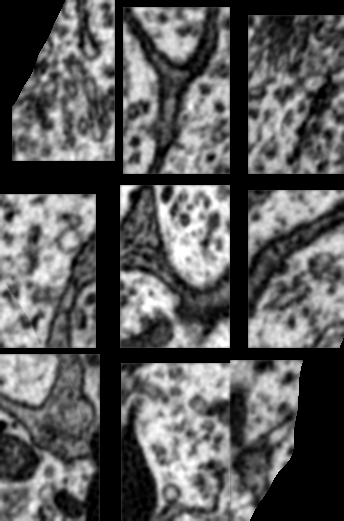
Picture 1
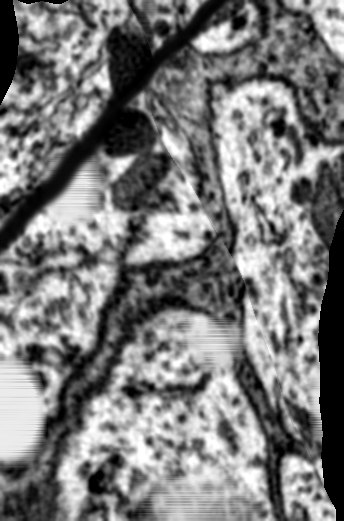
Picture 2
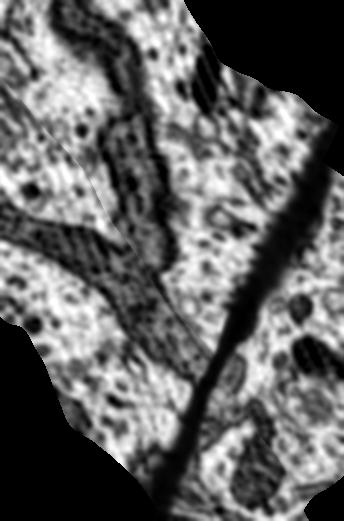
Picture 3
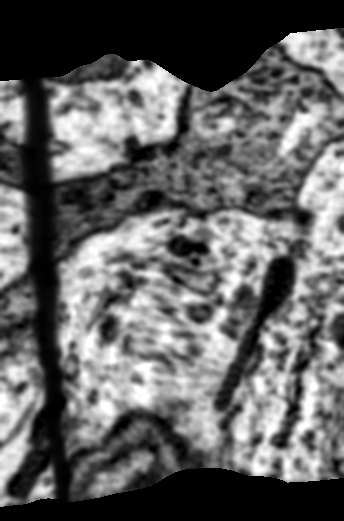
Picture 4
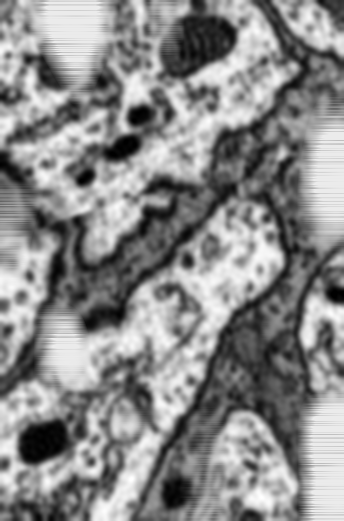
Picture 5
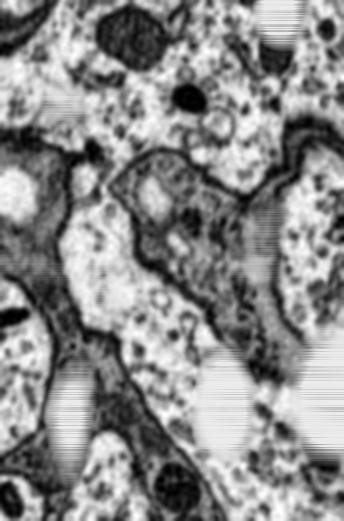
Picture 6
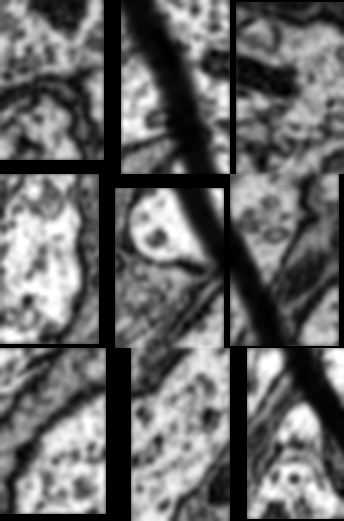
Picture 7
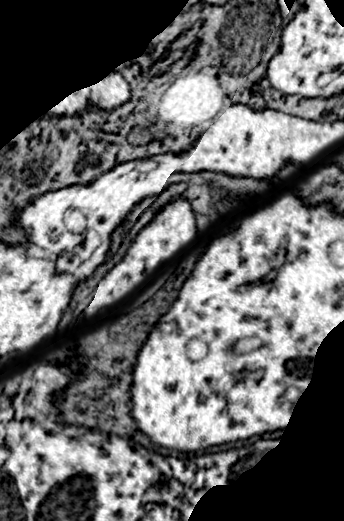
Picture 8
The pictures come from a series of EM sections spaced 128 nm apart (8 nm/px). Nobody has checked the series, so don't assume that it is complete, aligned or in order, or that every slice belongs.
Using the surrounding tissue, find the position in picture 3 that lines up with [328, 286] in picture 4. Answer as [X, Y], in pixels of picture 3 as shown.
[271, 335]

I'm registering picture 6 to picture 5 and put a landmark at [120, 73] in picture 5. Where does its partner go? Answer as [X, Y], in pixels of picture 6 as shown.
[213, 65]

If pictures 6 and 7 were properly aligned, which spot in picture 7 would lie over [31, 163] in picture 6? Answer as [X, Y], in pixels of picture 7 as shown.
[326, 151]

